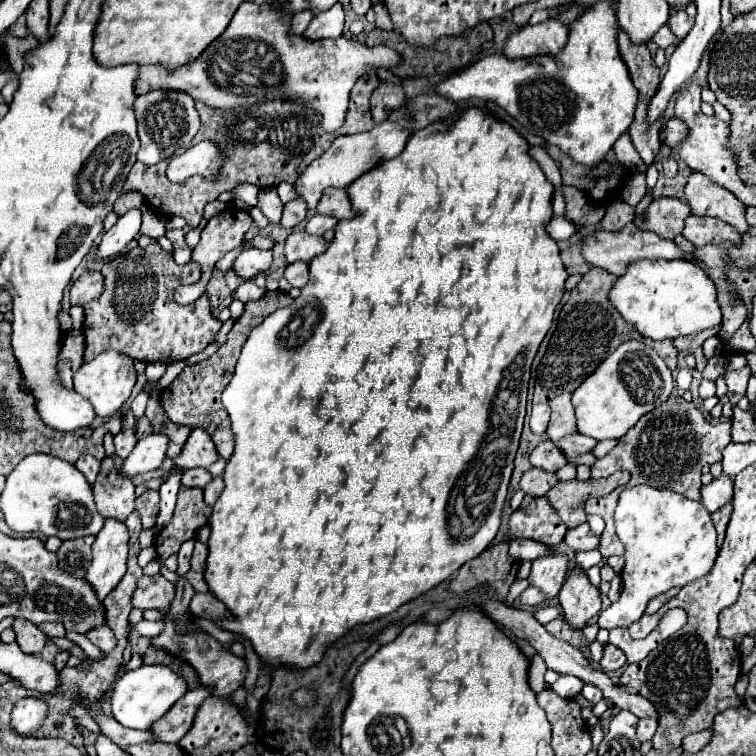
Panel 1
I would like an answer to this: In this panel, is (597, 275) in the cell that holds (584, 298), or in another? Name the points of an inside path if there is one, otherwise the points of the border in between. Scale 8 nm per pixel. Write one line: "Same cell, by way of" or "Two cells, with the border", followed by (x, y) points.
Same cell, by way of (592, 287)

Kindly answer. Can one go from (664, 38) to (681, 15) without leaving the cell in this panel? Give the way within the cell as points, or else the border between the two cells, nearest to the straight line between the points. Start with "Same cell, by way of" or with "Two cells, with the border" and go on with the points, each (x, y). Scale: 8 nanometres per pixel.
Two cells, with the border (668, 25), (669, 28), (672, 30), (672, 33), (676, 37), (682, 39)

